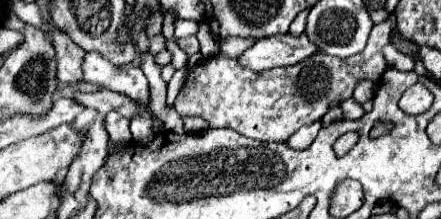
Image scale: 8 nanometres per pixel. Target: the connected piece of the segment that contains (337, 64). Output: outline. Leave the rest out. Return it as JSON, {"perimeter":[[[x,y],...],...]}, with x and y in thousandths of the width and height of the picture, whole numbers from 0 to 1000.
{"perimeter":[[[893,73],[844,128],[825,237],[798,256],[798,338],[771,265],[744,247],[721,247],[671,301],[612,311],[590,338],[544,301],[535,265],[508,247],[476,256],[426,311],[395,493],[408,530],[458,530],[476,584],[526,584],[558,630],[594,648],[649,648],[676,584],[726,548],[744,511],[748,466],[794,447],[812,365],[862,365],[875,320],[862,228],[884,192],[889,110],[898,110]]]}

